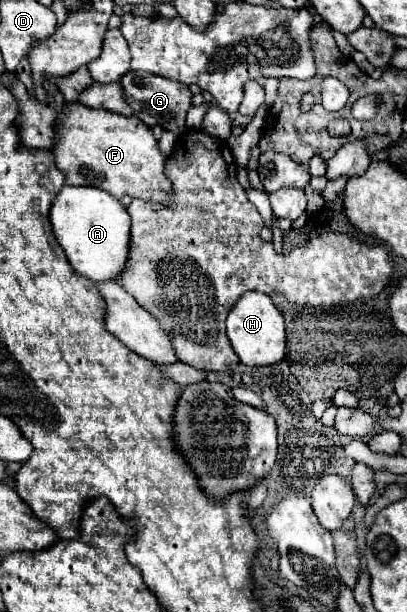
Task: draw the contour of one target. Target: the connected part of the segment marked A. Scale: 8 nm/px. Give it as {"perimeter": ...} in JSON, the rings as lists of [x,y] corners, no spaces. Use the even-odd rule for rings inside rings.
{"perimeter":[[[64,186],[50,208],[50,222],[58,244],[76,272],[96,284],[122,276],[130,256],[130,216],[120,200],[100,188]]]}

